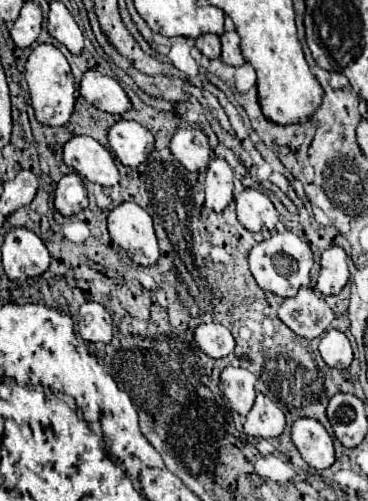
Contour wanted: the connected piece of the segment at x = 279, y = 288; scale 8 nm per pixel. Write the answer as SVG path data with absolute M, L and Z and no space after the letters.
M283 230L283 232L273 234L269 240L263 240L251 248L249 266L251 266L251 274L255 276L257 284L265 292L273 292L277 296L291 298L297 294L299 288L309 286L309 272L313 268L313 254L311 254L311 248L305 240L301 240L299 236L295 236L289 230Z

